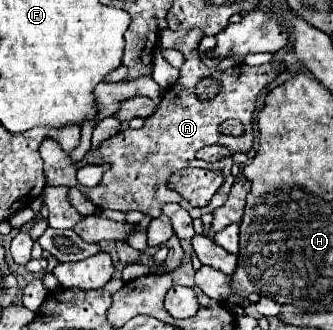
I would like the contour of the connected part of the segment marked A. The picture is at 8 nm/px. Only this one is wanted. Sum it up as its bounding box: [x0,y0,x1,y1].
[40,28,282,219]

